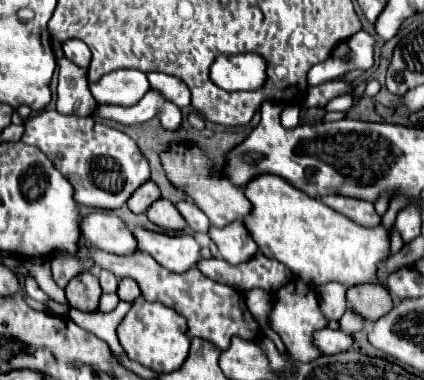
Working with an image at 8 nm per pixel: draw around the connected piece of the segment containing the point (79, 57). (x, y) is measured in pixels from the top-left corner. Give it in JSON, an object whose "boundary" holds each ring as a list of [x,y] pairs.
{"boundary":[[[69,39],[63,43],[63,51],[65,51],[65,57],[73,63],[77,63],[79,67],[87,69],[89,67],[89,61],[91,61],[91,51],[85,47],[83,41],[79,39]]]}

